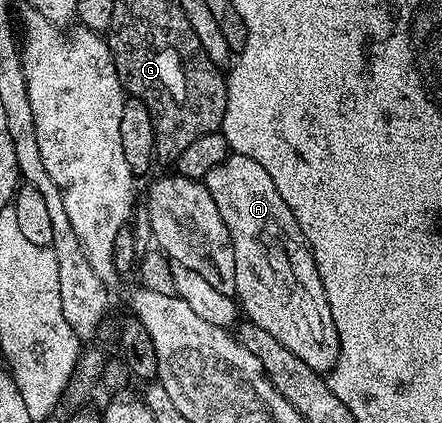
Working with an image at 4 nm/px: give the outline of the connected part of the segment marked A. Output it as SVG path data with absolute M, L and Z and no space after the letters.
M230 153L228 158L215 164L215 168L205 174L203 181L207 192L211 192L211 200L215 200L215 208L219 208L219 216L223 216L223 224L227 224L227 232L235 248L235 297L244 317L263 328L263 332L271 332L271 336L275 336L275 340L279 340L287 352L295 352L295 356L299 356L307 368L316 374L328 375L341 354L339 336L333 323L333 309L327 304L323 280L319 280L309 243L305 241L293 210L287 208L283 196L279 196L275 180L267 176L267 168L263 168L259 160Z

